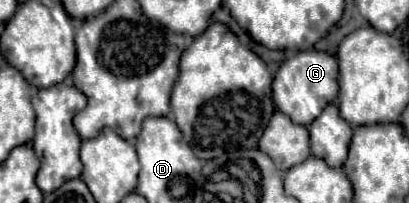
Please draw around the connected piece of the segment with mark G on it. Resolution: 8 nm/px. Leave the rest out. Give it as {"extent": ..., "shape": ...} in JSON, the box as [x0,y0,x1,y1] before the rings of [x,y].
{"extent":[273,50,337,124],"shape":[[[305,50],[285,60],[273,78],[275,108],[287,114],[297,124],[309,124],[337,96],[337,60],[327,52]]]}

